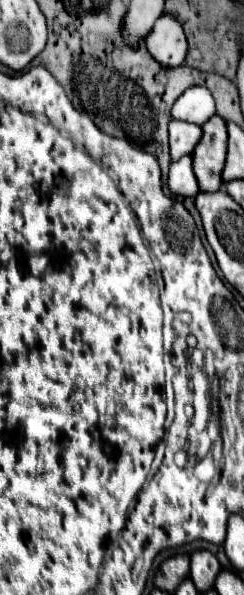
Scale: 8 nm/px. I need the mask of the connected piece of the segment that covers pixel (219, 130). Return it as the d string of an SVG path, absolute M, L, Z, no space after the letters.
M212 116L206 124L204 124L204 136L200 140L200 144L194 148L192 158L194 158L194 174L198 178L200 190L204 192L216 192L222 188L222 176L220 172L224 170L224 156L228 152L228 128L226 128L226 120L222 120L220 116Z

